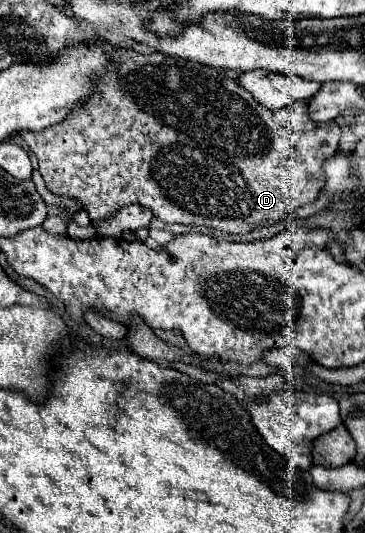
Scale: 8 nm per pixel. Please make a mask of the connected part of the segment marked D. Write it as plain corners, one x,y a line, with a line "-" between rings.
102,41
104,51
110,57
110,65
102,69
102,73
96,77
96,87
92,95
80,105
70,111
70,117
62,119
60,123
46,127
38,133
32,133
32,139
24,139
30,147
30,151
38,157
40,175
46,181
46,187
56,195
68,195
76,197
82,207
90,213
92,221
100,221
104,217
110,217
118,209
126,205
142,205
154,213
164,223
180,223
180,225
192,225
192,227
206,227
206,229
218,229
222,233
250,233
258,227
266,227
276,223
282,215
292,213
300,205
306,205
314,201
322,189
322,163
324,159
332,157
338,151
338,139
340,139
340,127
330,123
314,123
306,111
304,101
294,101
278,111
268,111
266,107
258,105
254,97
236,85
234,79
226,77
220,69
204,67
200,63
182,61
174,57
166,57
162,53
138,53
134,49
120,49
106,41

